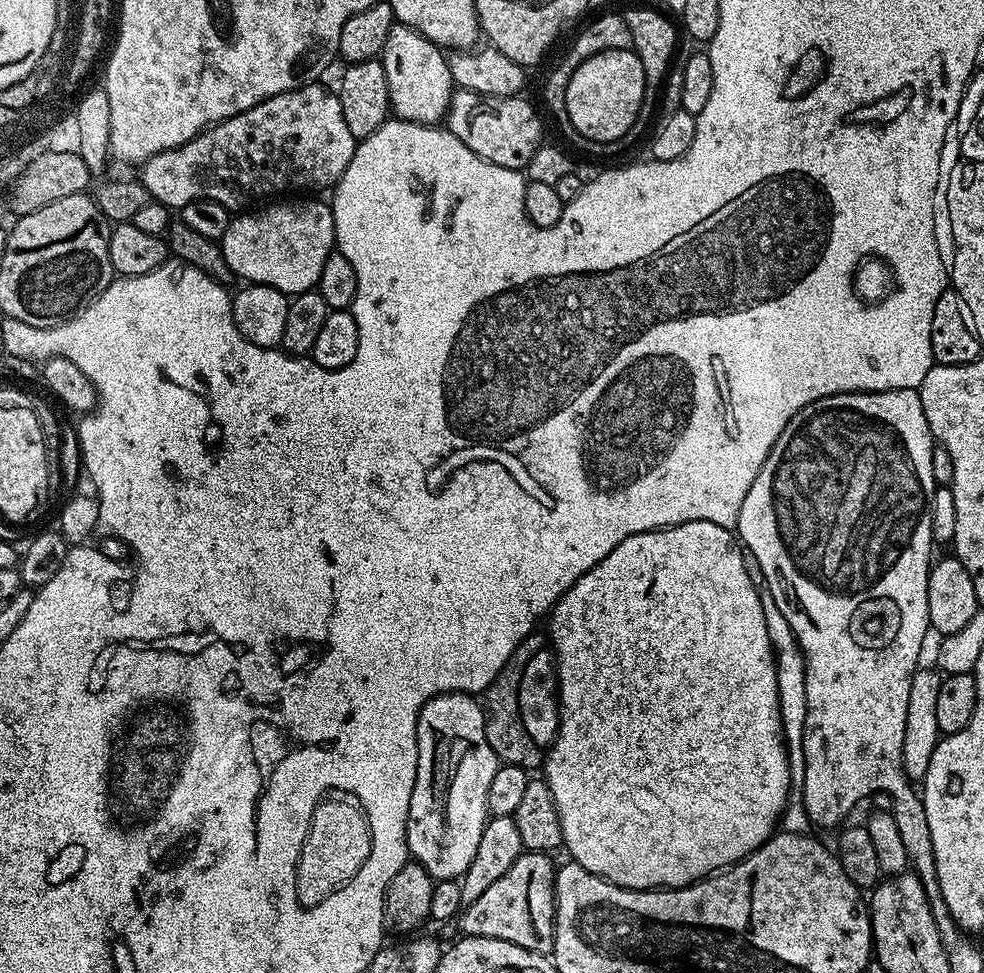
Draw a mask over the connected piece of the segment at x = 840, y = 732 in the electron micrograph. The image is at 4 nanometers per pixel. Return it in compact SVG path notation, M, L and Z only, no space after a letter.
M903 388L902 390L886 390L885 392L839 392L833 396L827 396L821 400L810 402L805 408L798 410L798 414L794 414L794 418L790 418L790 422L786 426L786 430L782 430L778 442L774 442L774 446L770 450L770 454L766 458L762 470L758 470L758 478L754 478L754 486L750 486L750 494L746 494L746 502L742 502L742 510L740 511L740 517L736 523L735 531L738 533L739 543L746 549L747 555L751 557L754 564L754 559L756 559L756 564L760 567L761 574L764 575L763 587L774 598L775 604L778 605L778 610L782 610L782 614L786 617L786 622L790 622L790 630L795 634L796 640L800 644L800 651L804 654L804 669L806 670L806 726L804 727L804 737L802 738L802 746L804 747L804 767L802 769L802 775L804 775L804 793L802 793L802 799L809 821L811 821L815 827L817 824L820 828L832 828L835 824L840 823L840 825L843 825L845 823L845 821L843 822L844 816L851 814L852 807L854 807L859 800L867 801L875 792L890 794L894 815L898 822L898 830L902 834L902 842L908 851L908 859L911 867L914 869L917 878L922 882L928 901L931 902L931 904L941 904L944 898L942 896L942 890L940 889L940 883L938 882L938 866L934 860L934 838L930 838L930 825L926 819L924 797L917 789L916 792L912 789L915 788L913 781L909 780L907 774L904 773L904 763L902 762L902 738L906 734L906 706L910 706L910 682L918 665L921 663L920 651L924 648L924 639L930 636L928 611L926 610L926 586L928 585L928 570L934 563L934 555L932 556L932 548L934 549L934 541L932 538L932 499L936 493L937 484L934 480L933 463L931 462L933 447L934 437L930 426L926 422L926 410L922 410L922 398L917 389Z

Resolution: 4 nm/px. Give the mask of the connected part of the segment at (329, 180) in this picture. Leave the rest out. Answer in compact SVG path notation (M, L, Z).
M323 83L303 84L301 88L295 88L289 92L278 94L274 98L266 98L266 102L258 102L250 110L246 110L237 116L231 116L229 120L221 120L220 123L212 125L211 128L205 128L203 132L186 142L180 148L171 148L165 152L160 152L154 158L150 158L139 169L138 180L144 184L149 192L151 199L157 200L159 204L165 204L170 210L179 210L186 207L195 200L213 200L222 202L230 210L248 210L253 207L255 200L267 201L269 198L276 198L279 192L296 192L292 194L316 194L319 188L331 189L342 178L346 166L350 166L350 158L354 158L356 153L357 140L354 134L350 134L350 129L346 127L346 118L342 115L342 102L335 91L323 88Z

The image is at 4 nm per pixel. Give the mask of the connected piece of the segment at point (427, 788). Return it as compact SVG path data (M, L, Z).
M444 692L440 696L431 696L416 716L418 766L414 778L414 794L410 794L408 851L411 859L432 875L433 881L460 880L463 877L470 862L474 862L474 850L478 850L484 823L490 819L488 794L498 759L487 741L485 717L481 701L466 692Z

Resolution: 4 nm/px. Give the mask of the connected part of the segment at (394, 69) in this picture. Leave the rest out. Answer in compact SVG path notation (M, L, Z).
M393 26L379 62L386 70L388 106L395 119L436 126L447 117L454 85L448 56L439 44L430 42L413 28Z

